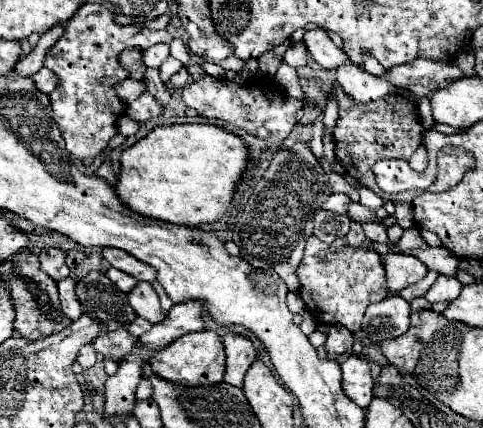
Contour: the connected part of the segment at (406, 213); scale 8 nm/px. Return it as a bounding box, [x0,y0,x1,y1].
[395,203,414,228]

